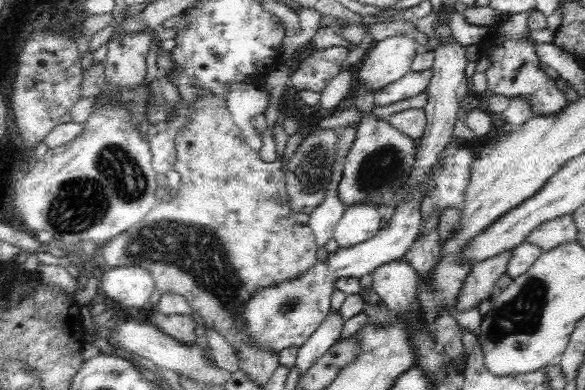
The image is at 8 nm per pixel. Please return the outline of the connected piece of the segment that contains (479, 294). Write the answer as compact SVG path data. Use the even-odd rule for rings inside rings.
M503 252L483 263L470 267L467 278L456 300L456 312L479 308L479 305L489 298L493 286L506 273L511 252Z

